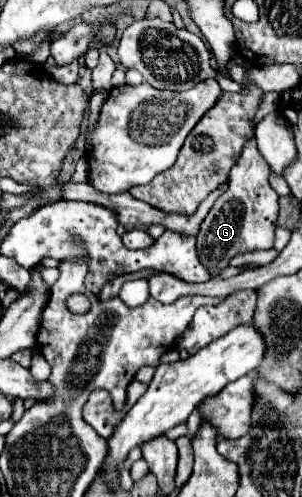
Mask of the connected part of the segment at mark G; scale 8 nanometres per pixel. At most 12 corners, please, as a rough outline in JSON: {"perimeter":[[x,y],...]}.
{"perimeter":[[249,139],[197,235],[215,277],[273,247],[279,195]]}

